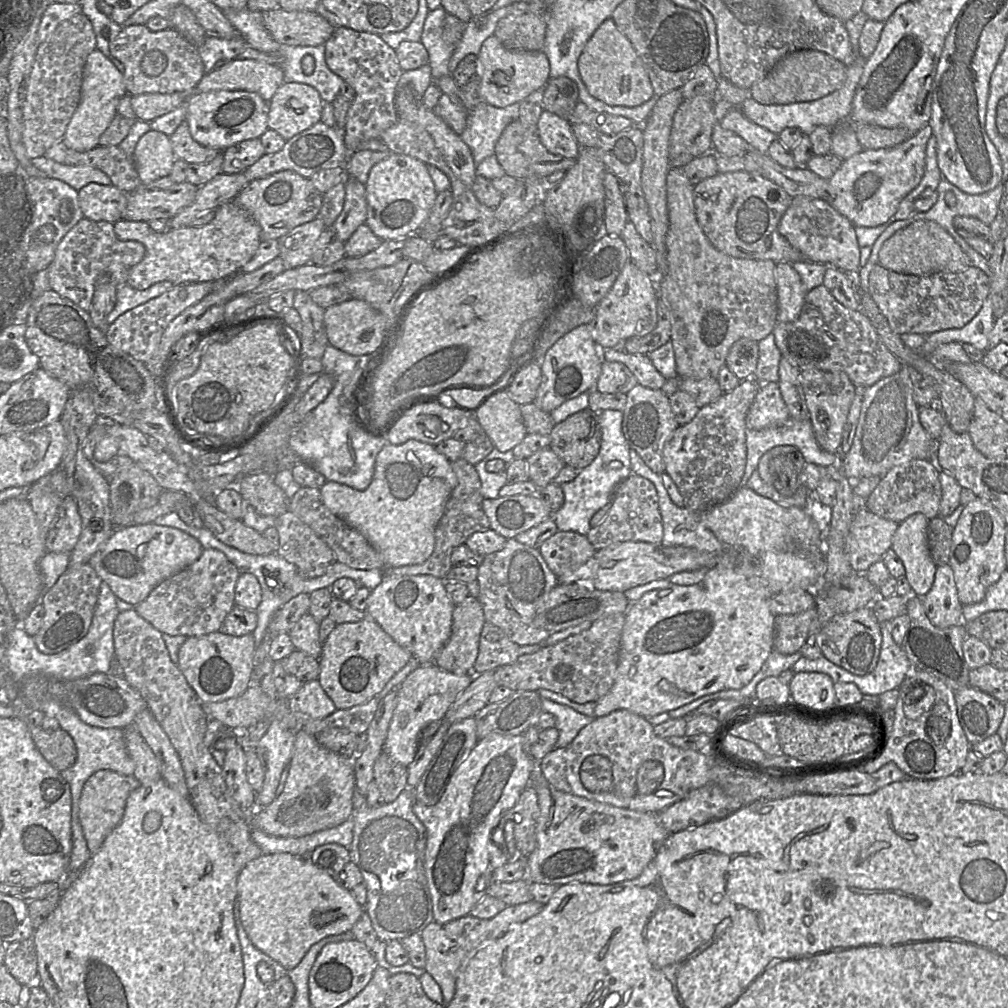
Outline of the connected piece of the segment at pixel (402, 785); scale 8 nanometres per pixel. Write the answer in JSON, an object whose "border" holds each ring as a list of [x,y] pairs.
{"border":[[[380,753],[373,771],[373,780],[380,791],[382,804],[395,801],[407,788],[408,767],[394,761],[387,753]]]}

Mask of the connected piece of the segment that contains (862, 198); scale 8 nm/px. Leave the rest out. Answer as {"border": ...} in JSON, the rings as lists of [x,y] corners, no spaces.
{"border":[[[929,124],[903,143],[878,150],[862,150],[846,159],[828,180],[826,201],[855,226],[876,227],[887,222],[900,202],[922,180],[926,169],[926,147],[933,135]]]}

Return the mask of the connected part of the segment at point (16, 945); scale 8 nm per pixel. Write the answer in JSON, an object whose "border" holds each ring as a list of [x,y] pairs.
{"border":[[[31,938],[7,944],[3,964],[24,987],[37,981],[37,954]]]}

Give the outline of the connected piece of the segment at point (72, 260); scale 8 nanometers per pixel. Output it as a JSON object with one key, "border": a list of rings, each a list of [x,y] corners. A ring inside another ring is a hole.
{"border":[[[83,218],[62,238],[53,261],[46,269],[50,290],[89,312],[98,277],[108,273],[118,287],[127,284],[129,270],[143,259],[145,252],[140,242],[119,240],[114,232],[114,223]]]}

